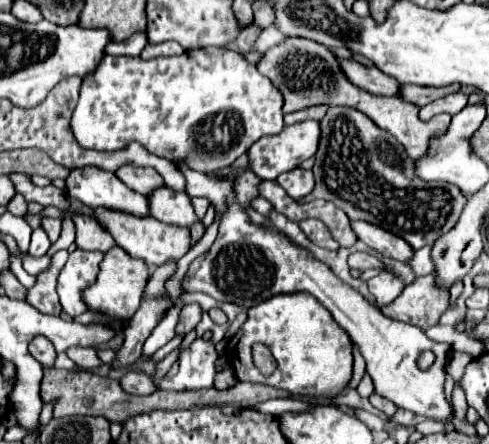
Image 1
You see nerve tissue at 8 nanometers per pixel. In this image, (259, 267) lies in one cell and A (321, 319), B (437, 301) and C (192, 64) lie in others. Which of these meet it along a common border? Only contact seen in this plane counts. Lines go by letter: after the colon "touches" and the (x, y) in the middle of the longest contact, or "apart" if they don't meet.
A: touches (317, 301)
B: touches (401, 320)
C: touches (193, 168)

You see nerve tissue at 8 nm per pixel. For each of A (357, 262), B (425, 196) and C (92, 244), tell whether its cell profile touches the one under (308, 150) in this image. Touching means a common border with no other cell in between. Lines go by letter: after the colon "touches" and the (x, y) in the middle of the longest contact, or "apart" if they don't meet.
A: apart
B: touches (319, 138)
C: apart

